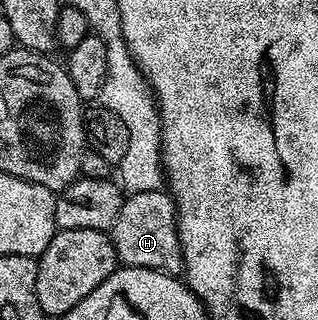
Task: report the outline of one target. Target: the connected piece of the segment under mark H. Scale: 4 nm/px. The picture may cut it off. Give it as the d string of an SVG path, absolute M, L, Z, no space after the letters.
M167 190L130 194L124 199L115 225L109 230L120 265L128 268L151 268L166 276L183 272L183 251L179 245L179 217L175 201Z

